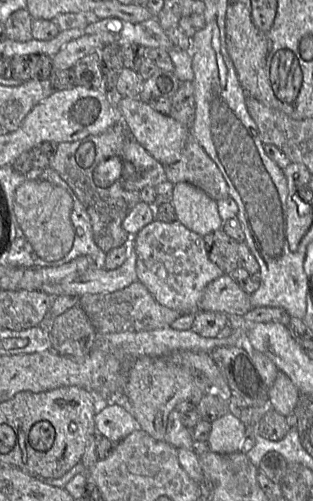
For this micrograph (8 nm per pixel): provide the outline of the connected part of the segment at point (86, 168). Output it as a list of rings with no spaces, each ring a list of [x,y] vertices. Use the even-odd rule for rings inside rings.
[[[118,123],[101,134],[90,135],[73,142],[58,143],[55,155],[49,157],[50,167],[68,184],[84,206],[90,217],[94,241],[103,253],[121,246],[129,246],[132,237],[123,229],[122,223],[134,206],[140,202],[139,191],[127,191],[122,186],[123,146],[127,138],[130,137],[124,123]]]

